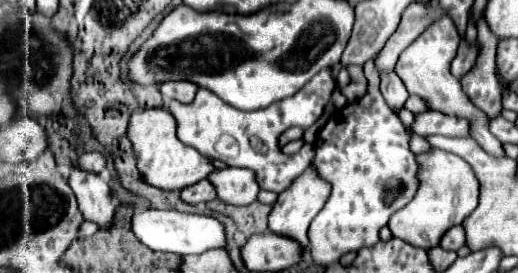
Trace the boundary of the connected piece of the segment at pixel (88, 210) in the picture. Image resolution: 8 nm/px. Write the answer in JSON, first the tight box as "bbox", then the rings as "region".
{"bbox":[68,164,116,230],"region":[[[72,164],[72,174],[68,184],[76,194],[78,208],[84,214],[84,220],[98,224],[100,230],[110,230],[116,206],[108,182],[100,174],[84,172],[76,164]]]}

